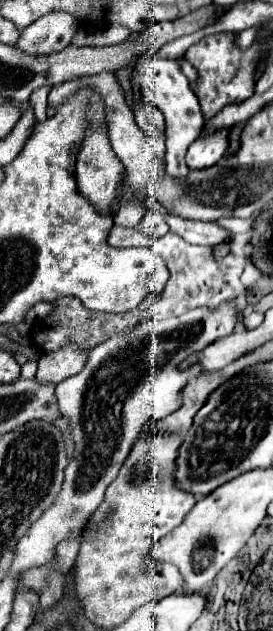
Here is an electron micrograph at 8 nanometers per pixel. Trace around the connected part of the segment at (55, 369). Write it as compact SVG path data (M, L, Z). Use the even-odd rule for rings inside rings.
M68 344L66 348L56 350L56 352L42 354L38 358L38 372L34 380L40 384L48 384L48 382L60 384L62 380L78 374L84 368L86 356L88 354L80 352L74 344Z

